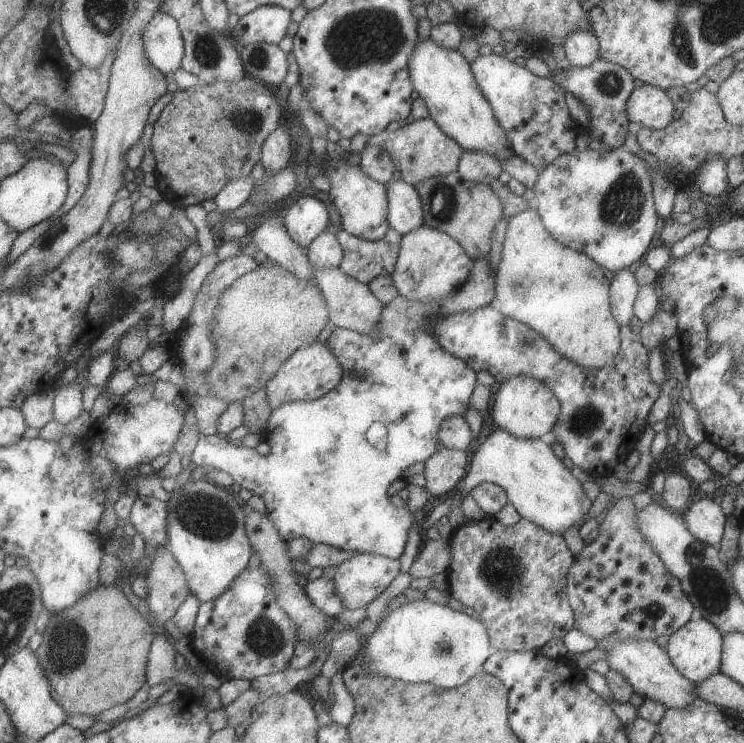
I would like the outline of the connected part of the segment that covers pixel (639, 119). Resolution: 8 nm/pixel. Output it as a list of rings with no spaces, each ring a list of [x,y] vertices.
[[[652,85],[634,89],[629,96],[626,112],[634,128],[644,127],[650,130],[666,128],[677,113],[668,93]]]

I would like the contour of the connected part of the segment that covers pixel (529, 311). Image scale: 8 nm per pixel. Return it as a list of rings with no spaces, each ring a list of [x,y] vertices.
[[[535,208],[511,217],[500,264],[495,271],[496,298],[503,316],[527,324],[536,330],[548,344],[566,358],[589,369],[599,369],[612,362],[620,352],[621,338],[618,322],[612,316],[610,304],[609,273],[592,260],[588,254],[559,244],[546,230],[540,214]]]

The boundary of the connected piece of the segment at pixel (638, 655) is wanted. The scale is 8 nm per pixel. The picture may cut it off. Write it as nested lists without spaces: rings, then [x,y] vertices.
[[[602,638],[598,641],[606,652],[606,662],[612,670],[620,672],[638,692],[640,696],[648,700],[662,703],[666,708],[686,708],[698,698],[696,683],[682,676],[668,656],[667,650],[661,648],[656,641],[651,640],[614,640],[614,638]]]

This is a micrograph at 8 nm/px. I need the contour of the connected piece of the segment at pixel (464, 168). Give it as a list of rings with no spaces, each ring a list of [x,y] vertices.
[[[462,151],[458,165],[460,176],[467,181],[491,185],[502,173],[501,162],[484,152]]]

